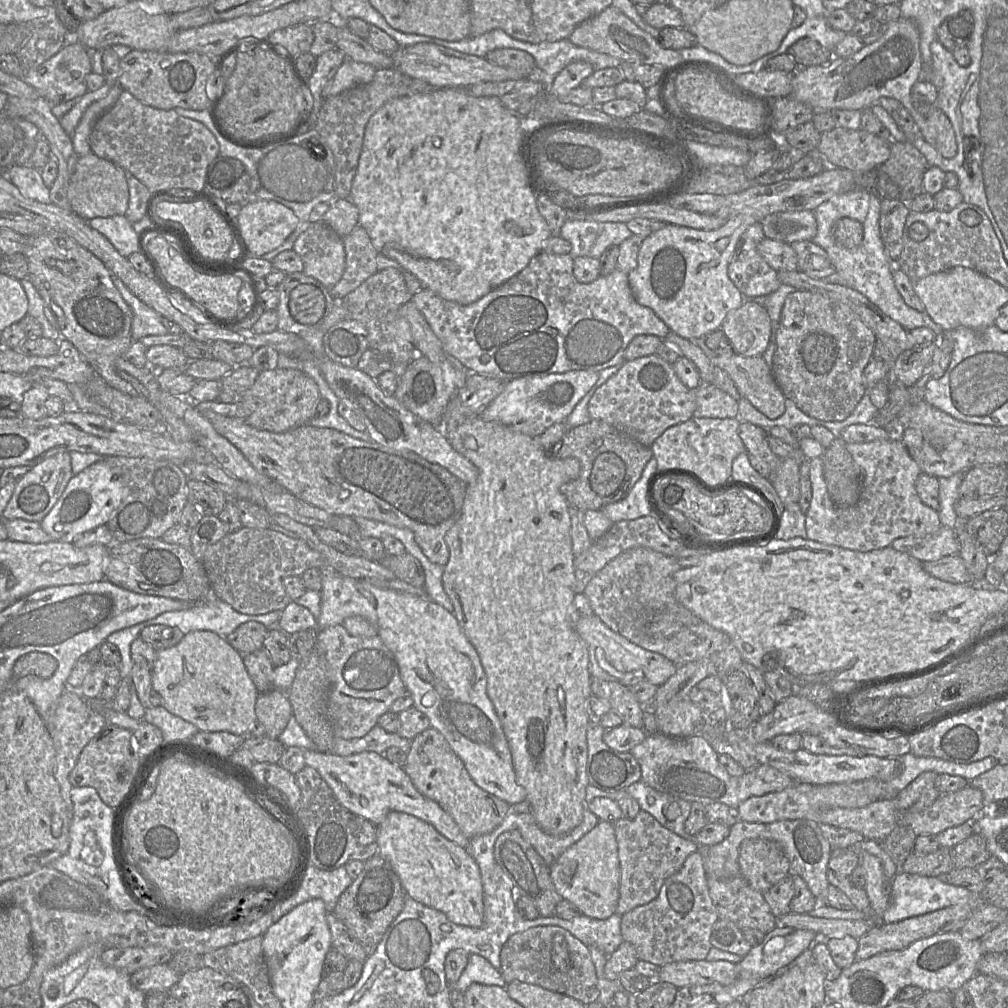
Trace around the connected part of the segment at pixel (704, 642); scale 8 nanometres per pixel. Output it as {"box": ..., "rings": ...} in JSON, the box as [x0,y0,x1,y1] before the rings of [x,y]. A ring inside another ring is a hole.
{"box":[584,547,741,676],"rings":[[[645,547],[632,548],[619,554],[597,572],[585,588],[584,595],[594,614],[605,625],[634,644],[659,653],[676,665],[709,659],[716,668],[716,676],[725,676],[741,667],[741,655],[727,634],[704,622],[676,599],[674,574],[680,568],[674,557]]]}

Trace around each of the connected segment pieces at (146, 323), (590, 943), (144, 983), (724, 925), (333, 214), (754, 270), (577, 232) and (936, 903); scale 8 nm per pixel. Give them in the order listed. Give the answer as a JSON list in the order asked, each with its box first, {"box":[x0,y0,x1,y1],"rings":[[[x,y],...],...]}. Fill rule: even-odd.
[{"box":[111,273,168,341],"rings":[[[111,273],[111,279],[133,312],[131,335],[134,341],[145,336],[168,333],[161,322],[162,315],[137,298],[119,277]]]},{"box":[538,913,623,956],"rings":[[[617,913],[604,920],[579,915],[570,920],[560,918],[560,924],[541,924],[538,926],[561,927],[588,948],[597,948],[606,956],[610,956],[623,942],[621,916]]]},{"box":[131,963,180,994],"rings":[[[167,963],[142,968],[131,974],[131,984],[145,994],[152,992],[168,993],[170,988],[180,978],[178,972],[169,967]]]},{"box":[711,918,752,956],"rings":[[[719,918],[713,925],[711,945],[723,951],[746,956],[752,945],[745,939],[742,930],[733,922]]]},{"box":[322,198,359,238],"rings":[[[335,198],[322,221],[343,238],[359,225],[358,208],[350,198]]]},{"box":[728,222,781,297],"rings":[[[756,222],[741,235],[735,252],[728,265],[728,276],[744,297],[767,297],[781,285],[777,271],[774,270],[757,250],[758,244],[765,238],[762,225]]]},{"box":[560,220,633,259],"rings":[[[566,220],[560,236],[571,244],[570,256],[599,259],[611,246],[619,246],[633,233],[625,223]]]},{"box":[881,869,973,923],"rings":[[[902,869],[891,881],[891,900],[881,916],[883,923],[894,923],[913,916],[919,916],[942,908],[967,902],[973,893],[966,887],[947,883],[942,877],[909,874]]]}]

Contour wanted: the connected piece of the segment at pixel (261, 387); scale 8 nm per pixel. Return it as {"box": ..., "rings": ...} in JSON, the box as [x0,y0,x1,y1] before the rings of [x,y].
{"box":[240,368,320,432],"rings":[[[275,368],[262,371],[240,401],[241,419],[259,430],[286,432],[309,424],[315,417],[315,407],[319,399],[320,393],[316,382],[300,370]]]}

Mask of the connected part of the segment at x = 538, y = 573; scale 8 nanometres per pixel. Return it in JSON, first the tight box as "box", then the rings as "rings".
{"box":[443,417,593,836],"rings":[[[482,417],[466,421],[453,431],[446,431],[446,438],[458,453],[466,457],[478,469],[479,475],[473,484],[467,485],[461,516],[445,535],[445,541],[449,548],[449,560],[444,566],[443,587],[451,600],[454,608],[453,613],[462,631],[479,655],[487,677],[487,695],[493,703],[508,741],[516,781],[526,791],[530,813],[543,831],[550,835],[562,836],[581,824],[584,811],[587,808],[586,788],[589,785],[587,728],[591,719],[587,705],[593,695],[589,671],[589,651],[585,641],[574,629],[576,593],[575,556],[572,551],[571,540],[571,506],[560,490],[564,483],[579,476],[580,462],[573,457],[550,458],[547,451],[540,445],[538,437],[525,435],[496,421],[485,421]]]}

